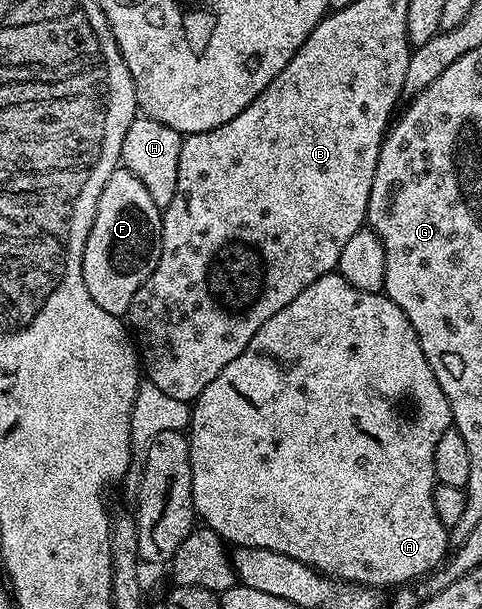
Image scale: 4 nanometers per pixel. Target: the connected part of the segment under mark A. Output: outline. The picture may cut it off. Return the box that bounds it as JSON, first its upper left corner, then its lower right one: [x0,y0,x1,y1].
[186,273,452,589]

